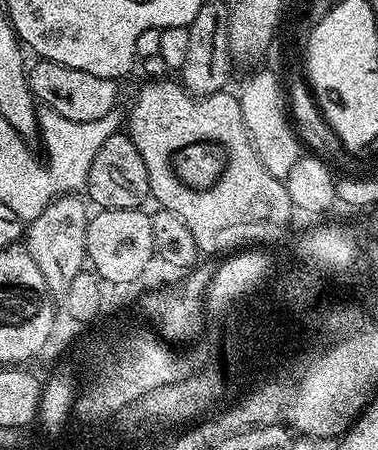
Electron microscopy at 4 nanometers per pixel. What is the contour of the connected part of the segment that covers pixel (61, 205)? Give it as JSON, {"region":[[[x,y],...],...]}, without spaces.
{"region":[[[65,193],[52,199],[47,209],[43,209],[39,217],[28,220],[24,228],[25,252],[31,257],[31,261],[35,261],[35,265],[39,265],[39,273],[43,273],[43,281],[47,281],[47,289],[55,297],[65,296],[71,280],[86,270],[85,234],[91,218],[91,211],[88,209],[90,210],[84,198],[73,193]]]}

